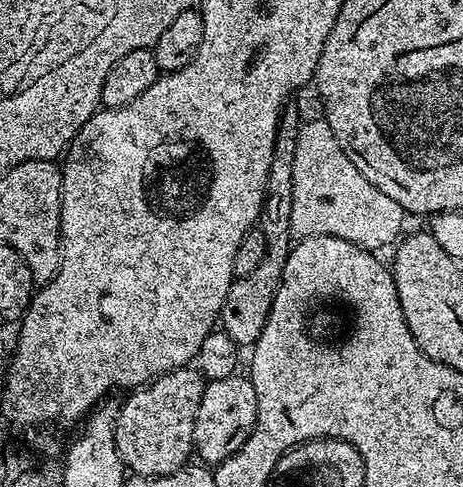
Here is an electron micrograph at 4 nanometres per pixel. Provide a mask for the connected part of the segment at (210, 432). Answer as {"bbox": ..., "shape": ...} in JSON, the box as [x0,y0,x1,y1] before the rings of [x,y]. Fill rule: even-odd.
{"bbox":[193,374,257,466],"shape":[[[236,374],[227,378],[207,380],[203,386],[201,406],[197,406],[197,418],[193,426],[198,459],[204,465],[214,466],[225,458],[237,454],[237,450],[245,446],[249,434],[253,434],[256,422],[257,390],[250,378]]]}

